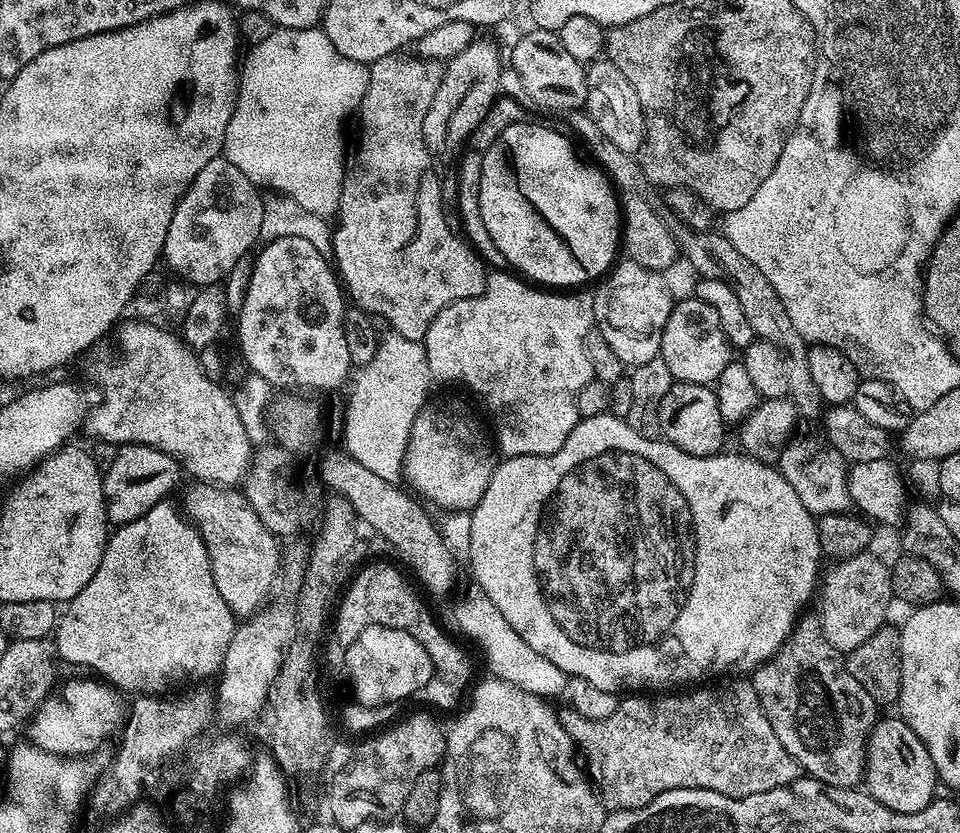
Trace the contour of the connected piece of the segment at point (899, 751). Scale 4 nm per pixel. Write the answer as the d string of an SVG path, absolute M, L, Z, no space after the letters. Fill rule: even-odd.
M902 718L877 719L866 745L866 791L882 806L902 814L920 812L937 795L938 777L926 746Z

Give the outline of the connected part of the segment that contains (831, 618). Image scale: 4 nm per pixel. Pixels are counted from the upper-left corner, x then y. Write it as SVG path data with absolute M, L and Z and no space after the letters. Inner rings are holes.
M859 552L848 560L837 560L831 565L832 569L828 573L825 571L822 576L824 597L820 600L819 611L822 613L824 633L841 654L854 651L862 646L862 642L866 642L885 627L886 620L880 607L894 600L893 573L889 565L884 565L874 552Z

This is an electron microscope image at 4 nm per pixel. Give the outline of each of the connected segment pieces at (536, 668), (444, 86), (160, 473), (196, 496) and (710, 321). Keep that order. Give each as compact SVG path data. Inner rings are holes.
M487 598L468 600L456 612L460 628L484 651L484 660L493 677L506 680L535 696L553 698L563 697L568 690L569 677L558 666L554 666L542 654L538 654L512 628L509 620L497 610L496 605Z
M480 40L473 41L461 53L456 54L452 59L447 61L441 85L434 96L433 102L430 104L425 122L422 123L422 134L424 135L425 145L437 161L446 159L455 150L456 144L462 143L463 140L465 143L471 137L473 130L478 126L478 122L482 122L482 118L484 117L483 111L477 110L477 112L472 112L471 99L477 96L478 99L484 100L483 102L489 101L493 97L493 94L501 91L501 88L499 88L500 52L494 45L480 42Z
M125 444L117 447L114 462L103 473L104 500L108 504L108 518L113 525L129 524L142 518L176 484L178 464L167 452L145 444Z
M216 482L197 484L200 485L188 492L187 519L208 547L216 585L222 598L226 598L233 616L251 617L261 611L260 603L267 598L276 580L276 563L280 560L280 552L276 549L277 537L268 531L262 518L258 518L243 491Z
M695 298L677 299L673 303L670 318L666 318L666 326L662 329L659 354L659 359L670 370L673 381L681 384L715 385L722 370L733 363L732 355L734 349L722 330L722 322L718 322L714 306Z

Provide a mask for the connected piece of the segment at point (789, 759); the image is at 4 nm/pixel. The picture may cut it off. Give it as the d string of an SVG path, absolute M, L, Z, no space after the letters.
M736 678L740 680L728 680L725 684L716 684L713 688L700 688L704 686L696 686L691 690L684 690L681 696L672 696L676 694L632 694L629 700L621 699L619 703L616 705L616 709L614 710L614 714L610 714L610 718L608 720L603 721L602 728L604 728L602 732L602 736L604 740L604 765L601 766L600 772L604 775L604 788L608 791L608 796L613 800L613 805L616 808L641 808L642 806L646 806L648 803L654 799L658 794L662 794L666 790L678 790L679 788L705 788L706 790L714 790L718 794L722 794L723 796L735 796L737 798L741 796L749 796L750 794L762 794L766 790L774 790L775 788L787 788L788 785L793 784L795 780L801 779L802 769L800 767L800 763L797 762L796 757L792 756L788 753L788 748L786 746L782 746L782 742L780 741L781 733L772 725L771 719L767 712L765 712L764 707L760 705L760 699L758 698L758 694L754 690L754 686L747 679L744 678Z

